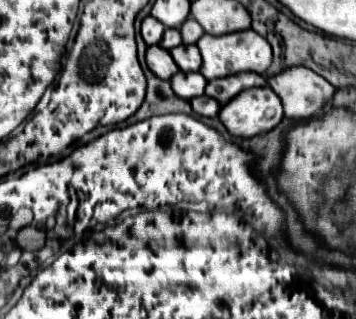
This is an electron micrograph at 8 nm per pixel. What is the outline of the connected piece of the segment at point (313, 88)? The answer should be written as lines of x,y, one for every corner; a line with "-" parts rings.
292,67
268,79
268,85
282,99
288,119
312,119
334,99
336,87
306,67

